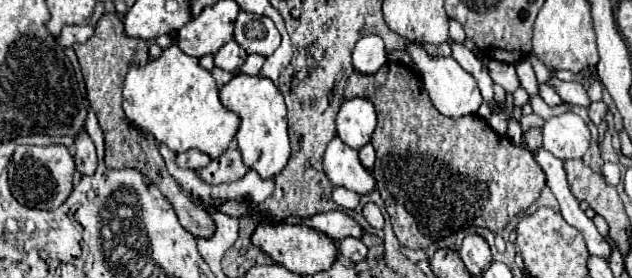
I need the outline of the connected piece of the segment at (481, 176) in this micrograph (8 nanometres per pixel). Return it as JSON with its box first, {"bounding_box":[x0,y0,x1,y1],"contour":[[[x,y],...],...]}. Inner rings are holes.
{"bounding_box":[344,64,546,248],"contour":[[[384,64],[370,76],[352,74],[344,88],[344,100],[356,96],[370,100],[376,108],[374,180],[402,246],[428,248],[438,236],[446,238],[472,226],[498,232],[540,196],[546,184],[544,172],[528,150],[512,146],[508,138],[496,134],[476,114],[464,118],[442,116],[432,106],[422,80],[410,68]]]}

